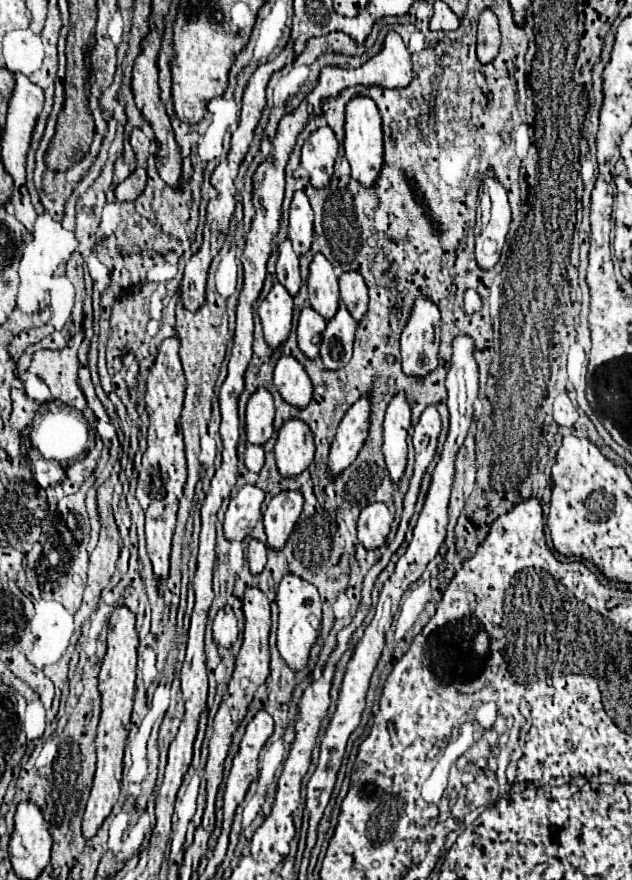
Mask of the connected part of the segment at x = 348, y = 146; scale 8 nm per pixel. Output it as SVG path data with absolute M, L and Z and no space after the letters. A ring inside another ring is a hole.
M356 95L346 103L346 123L344 123L344 151L350 161L352 177L362 185L374 185L382 169L382 119L376 103L366 95Z

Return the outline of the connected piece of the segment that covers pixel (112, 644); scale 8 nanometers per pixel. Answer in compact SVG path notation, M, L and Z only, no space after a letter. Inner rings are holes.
M118 605L112 611L110 625L108 625L108 651L102 663L102 671L98 675L98 689L102 695L102 715L98 725L96 737L96 775L92 783L92 793L86 803L84 821L82 821L82 835L94 837L102 821L110 815L114 803L120 795L120 777L122 777L122 751L130 731L130 713L134 703L134 681L136 681L136 649L138 649L138 631L136 631L136 617L126 609L126 605Z

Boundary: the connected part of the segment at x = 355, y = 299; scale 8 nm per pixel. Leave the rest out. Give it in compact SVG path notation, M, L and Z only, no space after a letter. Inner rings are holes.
M346 271L340 275L340 295L350 315L360 321L368 309L368 287L358 271Z

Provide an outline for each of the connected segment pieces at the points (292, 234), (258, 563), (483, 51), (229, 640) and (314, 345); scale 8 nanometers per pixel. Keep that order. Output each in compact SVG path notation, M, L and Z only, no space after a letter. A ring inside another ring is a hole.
M296 191L294 199L290 203L290 225L288 225L288 237L294 245L294 251L306 253L312 245L312 221L314 221L314 213L312 207L308 203L308 197L304 191Z
M250 539L250 543L248 543L248 563L250 563L250 571L254 575L260 573L266 565L266 545L260 543L258 539Z
M486 9L482 11L480 21L478 21L478 59L482 63L494 61L494 57L498 55L498 47L500 47L498 19L494 11Z
M224 605L214 619L214 641L218 647L230 647L238 639L238 627L236 627L236 617L230 605Z
M304 307L300 313L300 319L298 319L298 347L302 349L302 353L306 357L310 357L310 359L318 357L324 329L326 329L324 317L318 311L314 311L312 307Z

